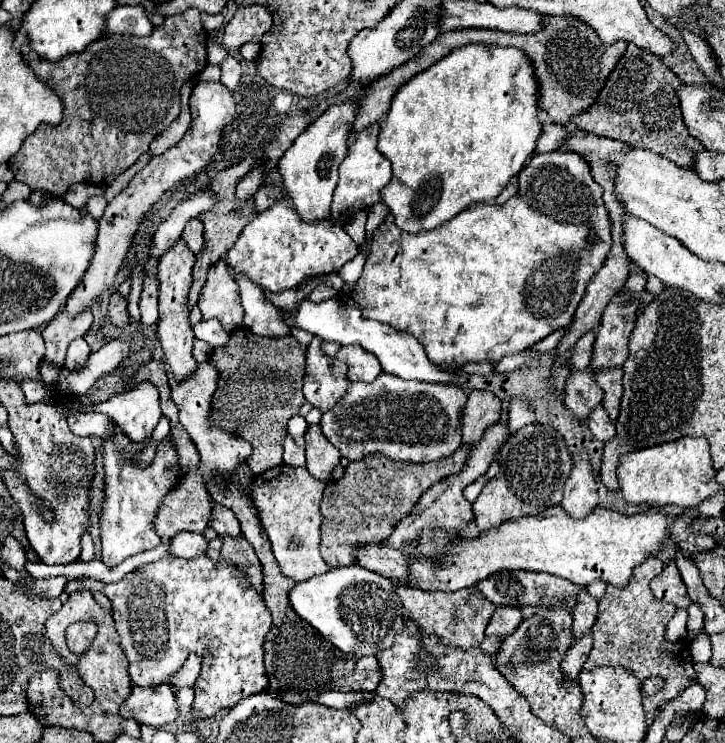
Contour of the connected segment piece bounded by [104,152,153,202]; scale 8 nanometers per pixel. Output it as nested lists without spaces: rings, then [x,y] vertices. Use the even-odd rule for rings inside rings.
[[[149,152],[142,154],[132,167],[126,170],[126,172],[117,176],[110,184],[108,184],[104,192],[104,197],[106,200],[110,202],[110,200],[120,194],[120,192],[122,192],[122,190],[128,186],[130,180],[132,180],[132,178],[140,170],[142,170],[142,168],[144,168],[152,158],[153,156]]]

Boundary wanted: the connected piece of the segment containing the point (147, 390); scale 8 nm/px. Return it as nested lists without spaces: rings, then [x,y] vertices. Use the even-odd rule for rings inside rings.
[[[138,382],[132,390],[122,392],[122,394],[116,394],[116,396],[112,396],[110,400],[100,402],[100,404],[96,404],[96,406],[78,406],[78,402],[66,402],[63,407],[66,416],[73,412],[102,412],[102,414],[110,416],[110,418],[124,430],[124,434],[126,434],[130,440],[134,440],[134,442],[146,440],[146,438],[152,434],[152,430],[156,428],[156,424],[158,424],[158,420],[160,420],[160,416],[162,416],[160,402],[158,402],[158,388],[152,386],[152,384],[148,384],[148,382]]]

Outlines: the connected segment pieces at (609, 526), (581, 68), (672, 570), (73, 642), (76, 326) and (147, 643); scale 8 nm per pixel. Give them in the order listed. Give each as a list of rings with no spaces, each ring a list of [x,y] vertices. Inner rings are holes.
[[[550,506],[538,516],[506,522],[486,534],[480,534],[478,538],[458,538],[458,542],[454,542],[454,554],[448,554],[442,562],[432,558],[434,548],[442,550],[448,542],[448,534],[442,530],[432,530],[428,534],[424,530],[420,546],[404,546],[402,552],[412,560],[412,586],[432,592],[452,592],[476,586],[500,570],[546,572],[582,586],[604,580],[606,584],[622,588],[630,582],[634,566],[640,566],[644,558],[656,556],[664,550],[664,532],[670,518],[672,516],[660,508],[650,508],[634,516],[608,508],[596,508],[584,520],[572,520],[562,506]]]
[[[546,16],[546,30],[542,34],[512,34],[512,32],[500,32],[500,30],[482,30],[482,28],[460,28],[446,34],[440,34],[430,46],[426,46],[418,56],[414,56],[410,62],[400,66],[398,70],[392,70],[390,74],[376,80],[372,86],[368,86],[360,96],[360,108],[354,122],[354,130],[364,130],[366,126],[380,122],[392,104],[394,94],[400,86],[404,86],[410,78],[424,72],[444,56],[448,56],[452,50],[466,46],[466,44],[486,44],[486,46],[512,46],[526,54],[526,58],[532,60],[536,82],[538,82],[538,102],[540,108],[550,114],[550,118],[556,124],[570,124],[570,116],[580,114],[586,110],[598,96],[602,84],[606,82],[610,70],[620,60],[622,52],[626,50],[626,42],[616,42],[616,46],[610,46],[586,26],[586,22],[578,22],[578,18],[554,18]]]
[[[668,562],[664,566],[662,574],[656,576],[654,582],[650,582],[650,588],[652,588],[652,592],[654,592],[654,596],[658,600],[672,602],[678,608],[688,608],[692,604],[688,594],[686,594],[686,586],[684,586],[674,562]]]
[[[80,622],[76,626],[70,626],[68,632],[66,632],[70,650],[76,652],[76,654],[84,652],[90,646],[90,642],[94,640],[94,634],[96,634],[94,622]]]
[[[60,312],[42,332],[44,342],[46,342],[46,354],[44,360],[48,364],[54,364],[58,368],[64,366],[66,360],[66,352],[72,340],[86,336],[86,332],[90,330],[92,324],[92,312],[82,312],[76,318],[70,318],[68,314]]]
[[[166,556],[128,572],[114,584],[92,578],[66,582],[68,594],[83,589],[100,591],[110,598],[114,610],[112,618],[134,684],[158,684],[158,660],[162,650],[174,650],[184,662],[190,653],[201,655],[202,672],[196,682],[193,724],[201,722],[202,716],[214,716],[222,708],[234,708],[242,698],[266,690],[264,640],[270,632],[272,618],[264,600],[258,598],[256,590],[244,580],[244,574],[224,560],[214,562],[208,556],[192,560]]]

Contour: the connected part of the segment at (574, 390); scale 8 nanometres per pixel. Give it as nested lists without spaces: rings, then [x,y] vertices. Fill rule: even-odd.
[[[572,372],[564,386],[564,404],[568,412],[580,420],[588,422],[592,410],[602,402],[602,390],[598,388],[592,372]]]

